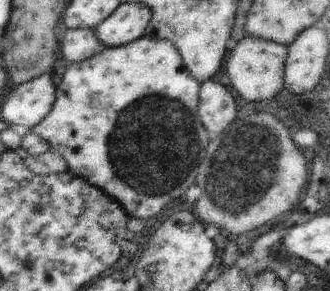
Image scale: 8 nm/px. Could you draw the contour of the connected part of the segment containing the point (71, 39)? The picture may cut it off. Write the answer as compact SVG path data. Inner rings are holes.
M94 29L67 30L63 41L59 42L59 55L71 62L82 62L101 53L105 48Z

